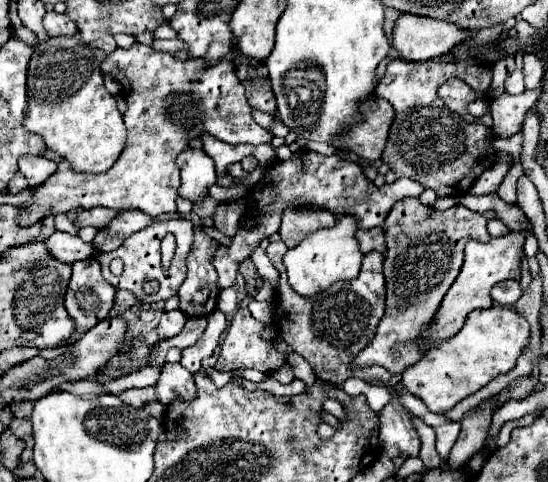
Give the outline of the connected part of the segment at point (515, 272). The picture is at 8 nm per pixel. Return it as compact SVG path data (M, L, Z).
M515 230L515 232L507 232L505 236L491 238L489 242L471 240L467 244L463 268L461 268L455 284L449 288L447 296L443 298L439 316L435 316L435 328L431 328L431 340L437 342L437 340L447 340L447 338L455 336L463 328L469 312L473 312L477 308L489 308L493 304L491 296L489 296L489 290L493 288L493 284L507 280L507 278L521 278L525 238L527 238L525 230Z

